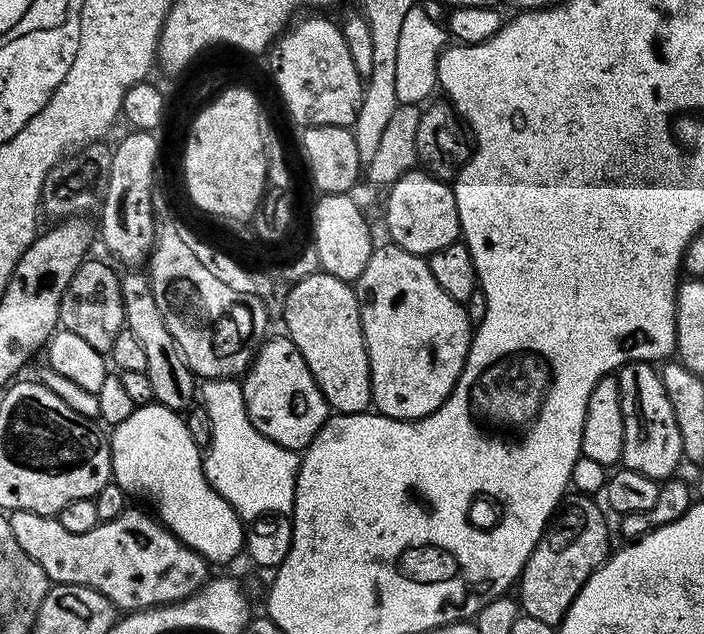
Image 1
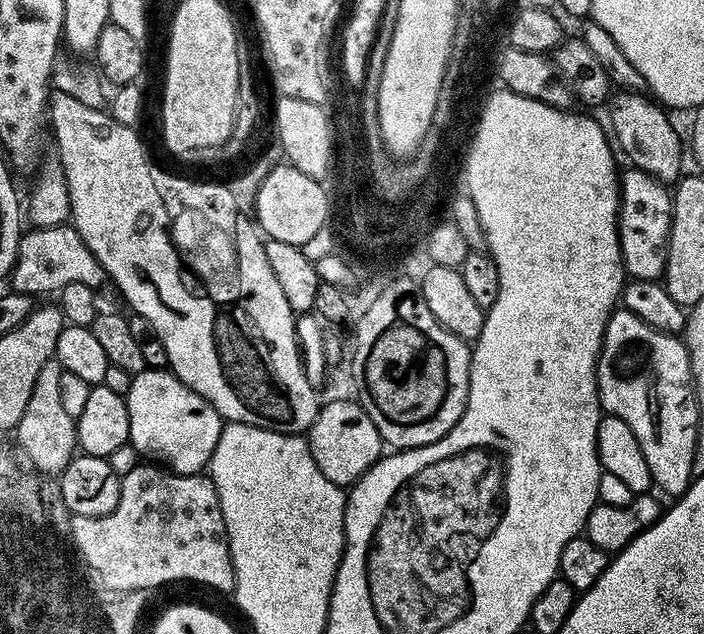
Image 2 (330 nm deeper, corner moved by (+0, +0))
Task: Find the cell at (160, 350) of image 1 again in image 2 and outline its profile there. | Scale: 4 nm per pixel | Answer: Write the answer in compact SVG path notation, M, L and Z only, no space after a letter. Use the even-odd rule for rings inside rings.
M67 223L53 228L33 227L25 231L20 240L17 262L10 275L10 288L13 292L26 292L33 298L39 298L43 292L59 294L70 282L82 282L100 286L105 283L104 267L94 258L90 246L76 233L75 227Z

